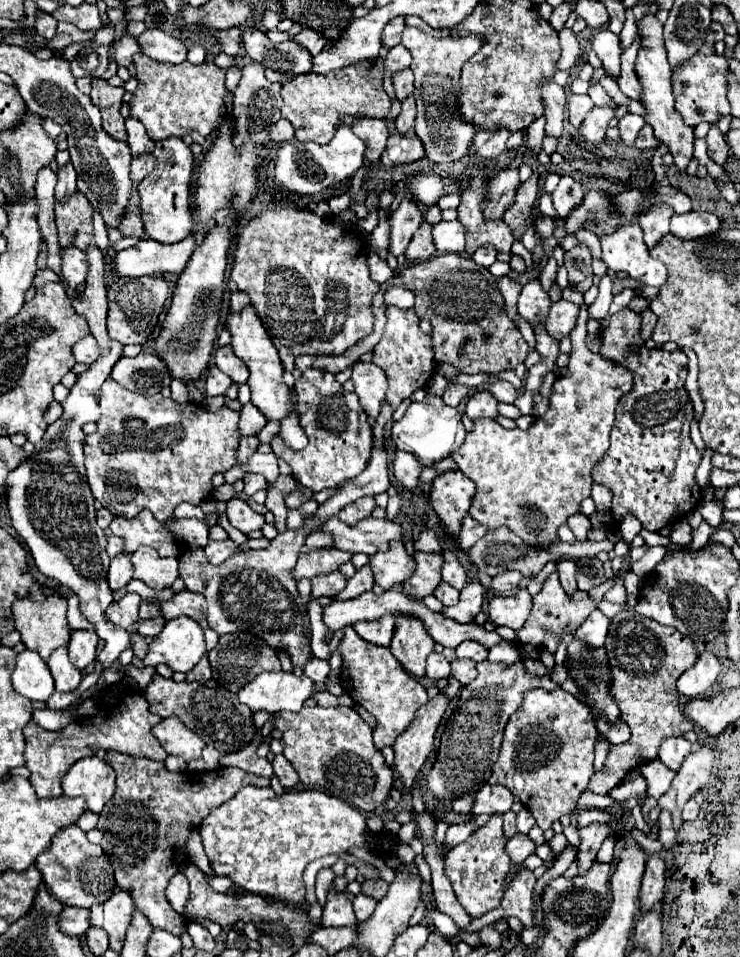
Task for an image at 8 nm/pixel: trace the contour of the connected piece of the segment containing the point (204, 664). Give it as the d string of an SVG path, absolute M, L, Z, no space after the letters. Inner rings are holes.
M208 655L202 657L202 661L186 673L186 681L208 681L212 677L212 671L210 671L210 663L208 663Z

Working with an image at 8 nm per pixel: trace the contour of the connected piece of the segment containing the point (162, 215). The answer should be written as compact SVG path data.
M168 137L164 141L158 141L152 155L156 157L156 167L138 185L144 231L154 241L178 243L178 241L186 239L194 231L194 225L196 225L194 217L192 217L192 201L190 201L194 155L192 155L190 147L178 137Z

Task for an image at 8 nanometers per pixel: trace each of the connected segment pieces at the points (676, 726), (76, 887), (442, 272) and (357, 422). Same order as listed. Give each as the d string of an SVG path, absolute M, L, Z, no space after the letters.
M628 609L612 617L606 637L606 655L610 665L610 693L630 725L632 735L626 743L610 745L604 767L592 775L588 789L600 795L608 795L616 785L620 785L628 771L656 759L660 743L666 737L684 735L694 729L694 721L686 719L680 709L676 681L696 663L698 649L692 639L682 637L676 629Z
M70 825L54 837L52 847L38 855L36 869L42 873L48 893L52 893L52 897L62 901L66 907L90 909L96 903L108 901L116 891L114 869L108 857L100 845L94 845L86 839L86 833L78 825Z
M456 253L436 255L400 269L392 281L386 283L386 287L390 285L402 285L416 295L418 317L432 323L436 363L450 363L462 373L494 375L504 369L516 369L516 365L526 359L530 349L504 311L498 279L470 257Z
M306 369L296 381L294 391L298 393L298 421L308 437L308 445L300 451L280 451L280 435L274 435L270 443L272 453L282 457L292 467L292 477L314 493L338 487L360 475L372 453L372 427L364 409L360 409L356 393L344 391L332 373L320 369Z

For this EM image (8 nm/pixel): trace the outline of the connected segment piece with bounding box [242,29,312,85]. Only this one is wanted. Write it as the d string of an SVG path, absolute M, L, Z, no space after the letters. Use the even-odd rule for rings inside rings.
M248 29L242 39L248 57L264 67L266 77L272 83L284 85L294 75L308 73L312 67L312 55L290 39L272 45L268 37L256 29Z

